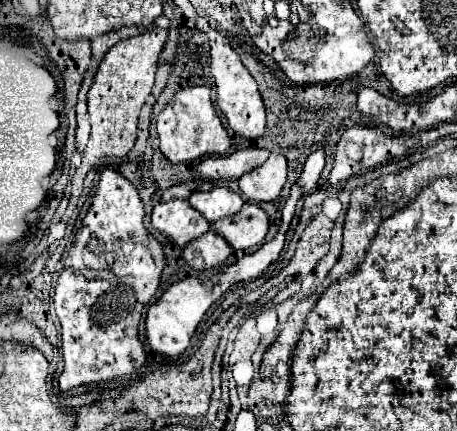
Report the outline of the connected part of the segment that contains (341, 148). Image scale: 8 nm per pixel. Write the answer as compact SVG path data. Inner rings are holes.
M368 126L348 128L336 148L334 166L328 174L330 185L344 182L360 170L374 168L390 158L404 156L404 150L400 150L400 146L390 136L386 136L380 128Z

